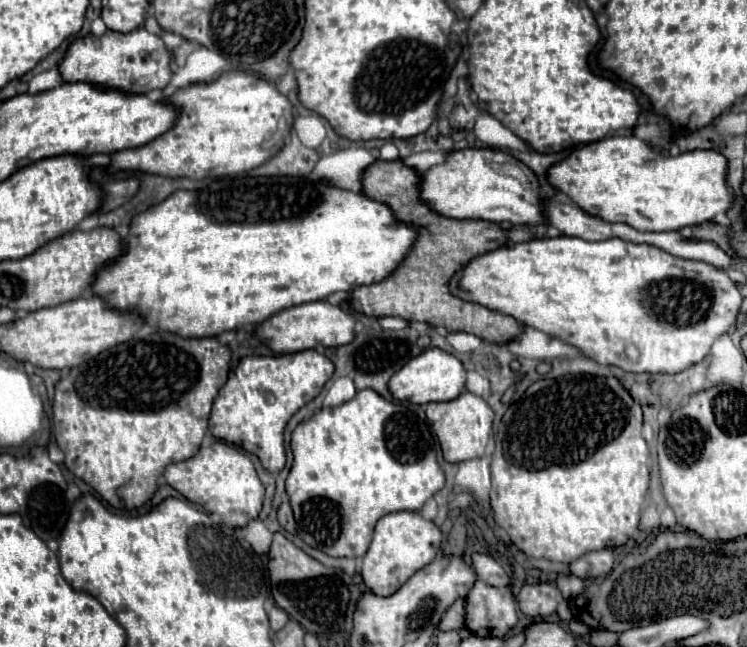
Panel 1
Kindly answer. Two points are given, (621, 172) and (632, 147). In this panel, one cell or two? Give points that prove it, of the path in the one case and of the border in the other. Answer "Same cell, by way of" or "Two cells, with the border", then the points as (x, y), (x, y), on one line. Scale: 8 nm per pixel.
Same cell, by way of (628, 159)

